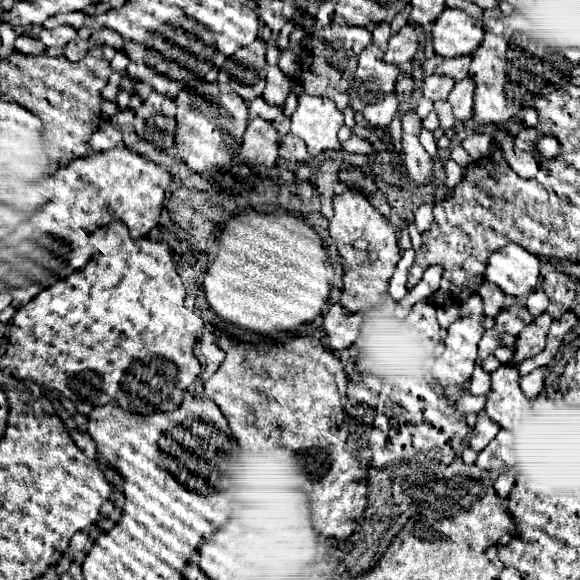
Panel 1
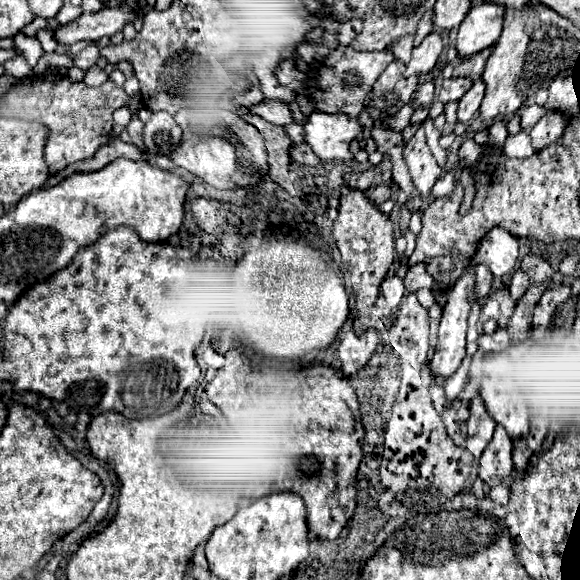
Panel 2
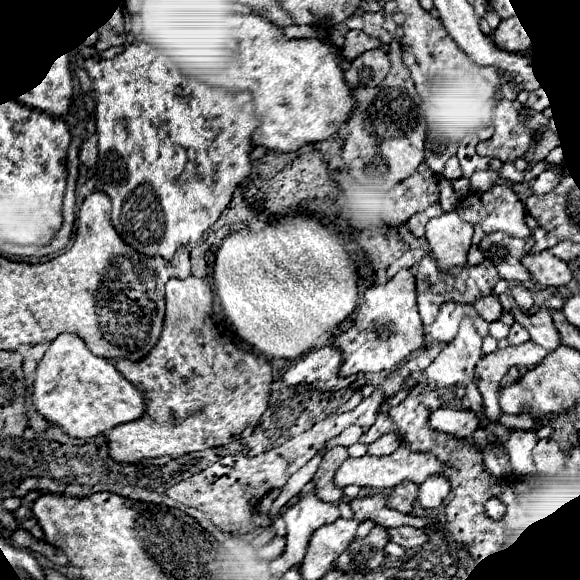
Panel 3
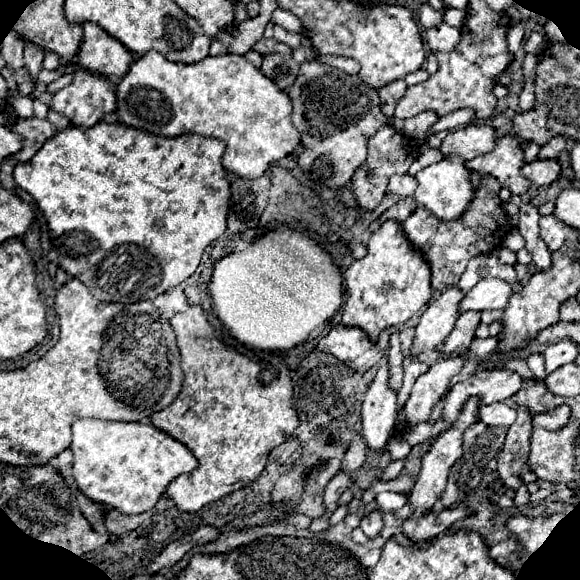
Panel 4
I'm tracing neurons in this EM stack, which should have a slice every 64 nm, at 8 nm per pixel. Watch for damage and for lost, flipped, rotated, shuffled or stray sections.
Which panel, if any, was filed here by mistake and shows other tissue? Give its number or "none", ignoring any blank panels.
none

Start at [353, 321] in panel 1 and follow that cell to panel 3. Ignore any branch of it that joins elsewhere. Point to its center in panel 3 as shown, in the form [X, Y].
[324, 366]

